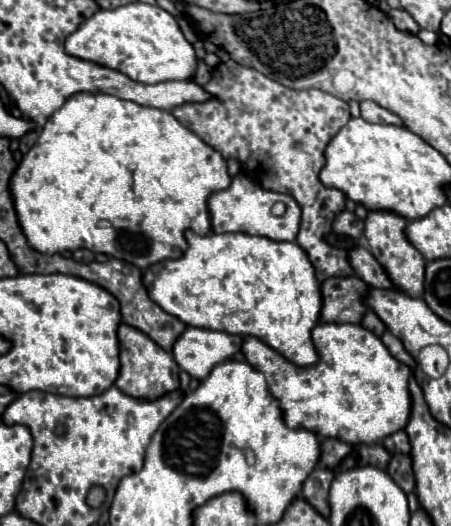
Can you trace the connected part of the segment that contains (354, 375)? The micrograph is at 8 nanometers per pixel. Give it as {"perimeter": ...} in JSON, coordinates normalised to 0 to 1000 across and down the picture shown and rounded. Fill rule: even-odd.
{"perimeter":[[[712,614],[694,625],[694,652],[707,671],[707,686],[685,698],[650,694],[623,671],[565,641],[548,641],[539,652],[539,671],[548,686],[588,713],[596,747],[623,766],[636,812],[672,812],[703,823],[707,831],[743,831],[774,846],[840,842],[867,823],[898,816],[911,789],[911,702],[898,690],[880,686],[827,629],[809,625],[800,616]]]}

